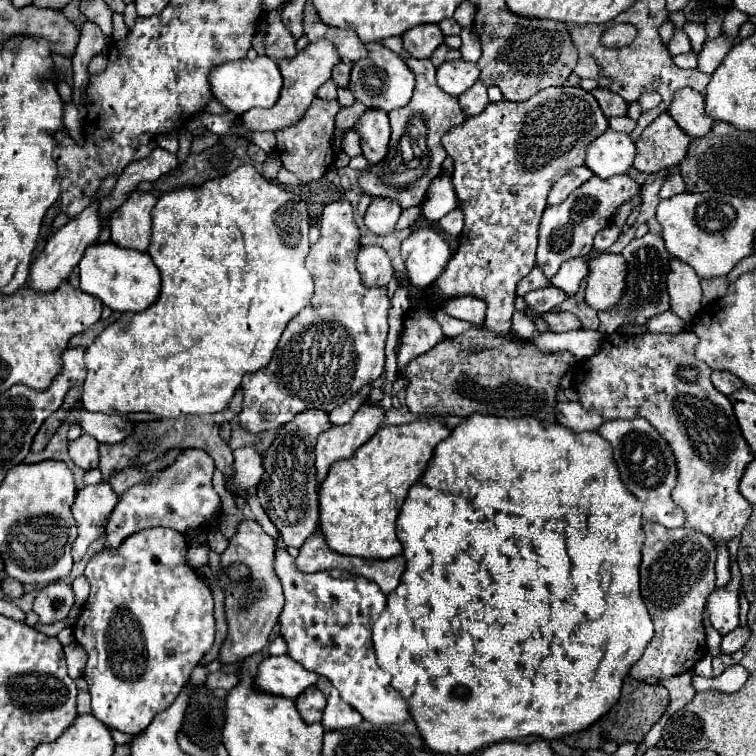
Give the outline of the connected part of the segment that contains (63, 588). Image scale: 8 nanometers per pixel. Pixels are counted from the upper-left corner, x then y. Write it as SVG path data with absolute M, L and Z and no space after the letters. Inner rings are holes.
M56 581L46 585L34 601L34 613L40 617L40 623L62 621L74 605L74 591L70 583Z

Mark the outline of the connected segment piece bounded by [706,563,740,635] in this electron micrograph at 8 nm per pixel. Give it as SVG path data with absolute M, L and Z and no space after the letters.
M732 563L730 569L732 569L730 583L724 589L716 589L706 601L706 609L710 613L710 623L712 623L712 627L718 629L720 635L726 635L740 625L740 621L738 621L740 571L738 571L736 563Z

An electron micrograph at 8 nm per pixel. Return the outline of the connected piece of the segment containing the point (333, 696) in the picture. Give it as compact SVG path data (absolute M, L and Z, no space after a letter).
M318 677L316 687L324 693L328 705L324 709L324 717L322 717L322 725L330 731L336 729L348 729L348 727L356 727L362 717L360 713L356 713L356 709L352 709L348 703L344 703L338 695L338 691L332 687L332 683L326 677Z

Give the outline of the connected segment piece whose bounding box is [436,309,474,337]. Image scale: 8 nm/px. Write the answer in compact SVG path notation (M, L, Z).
M440 309L440 313L436 313L436 319L440 321L440 327L444 329L444 335L446 335L446 337L454 337L454 335L460 335L460 333L464 333L466 329L474 327L474 325L470 325L468 321L452 319L450 315L446 315L446 313L444 313L444 309Z

